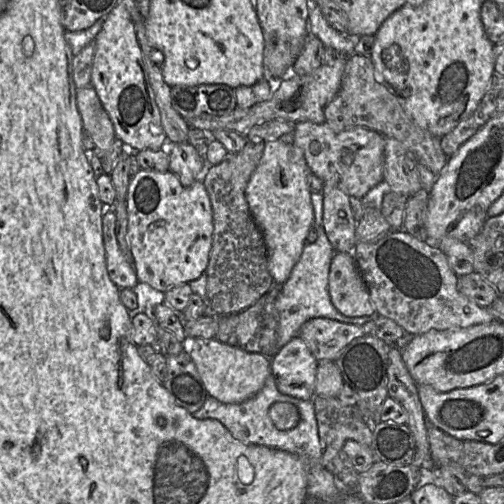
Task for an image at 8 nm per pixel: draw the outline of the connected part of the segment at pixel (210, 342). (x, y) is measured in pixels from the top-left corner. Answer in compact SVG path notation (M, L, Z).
M195 339L189 353L209 396L224 404L239 404L254 397L270 373L271 358L249 353L217 339Z

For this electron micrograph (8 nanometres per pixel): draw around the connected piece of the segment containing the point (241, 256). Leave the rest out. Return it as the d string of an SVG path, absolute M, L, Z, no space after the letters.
M248 140L241 151L237 153L228 152L219 164L207 165L204 186L211 201L214 231L209 263L206 269L207 286L204 299L204 316L239 313L255 304L274 284L268 270L267 248L264 237L251 215L245 195L248 182L259 164L264 148L265 141L253 142Z

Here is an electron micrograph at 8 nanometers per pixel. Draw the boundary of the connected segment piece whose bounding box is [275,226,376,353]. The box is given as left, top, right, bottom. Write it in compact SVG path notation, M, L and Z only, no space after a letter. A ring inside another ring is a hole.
M317 228L318 238L314 243L305 243L301 257L294 266L289 279L281 285L275 307L279 314L276 353L293 338L298 337L301 326L313 318L328 318L343 323L362 326L373 316L348 317L341 314L332 304L328 292L328 278L332 257L336 252L330 244L324 228Z

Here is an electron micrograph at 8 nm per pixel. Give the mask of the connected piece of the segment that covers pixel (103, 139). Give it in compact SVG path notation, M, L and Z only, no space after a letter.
M91 85L76 89L76 104L83 129L95 144L93 151L100 159L111 149L115 138L112 121Z

